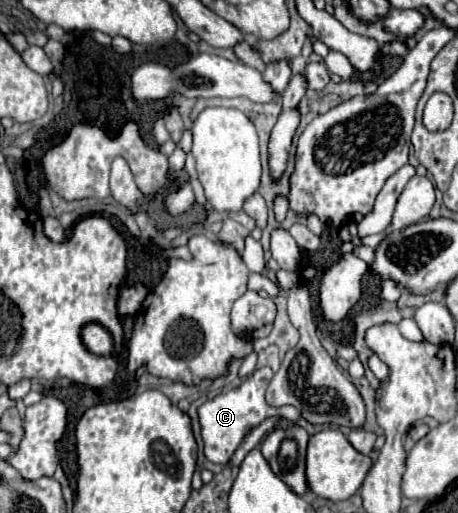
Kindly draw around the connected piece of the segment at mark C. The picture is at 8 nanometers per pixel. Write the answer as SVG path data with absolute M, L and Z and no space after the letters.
M269 366L255 370L249 378L245 378L241 382L241 386L223 392L219 396L215 396L213 400L207 400L201 408L199 408L199 422L201 422L201 436L203 436L203 452L205 458L213 464L227 464L231 460L231 456L235 454L235 450L239 448L239 444L243 442L243 438L255 428L259 426L265 418L271 416L281 416L287 418L289 422L297 422L301 418L299 410L295 410L293 406L283 406L283 408L273 408L265 402L265 390L269 380L273 378L273 370Z

